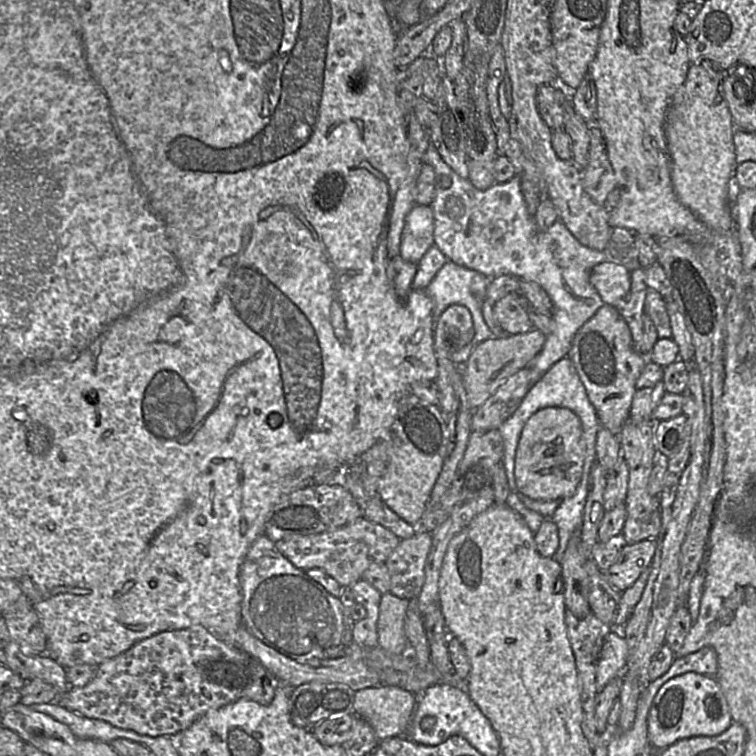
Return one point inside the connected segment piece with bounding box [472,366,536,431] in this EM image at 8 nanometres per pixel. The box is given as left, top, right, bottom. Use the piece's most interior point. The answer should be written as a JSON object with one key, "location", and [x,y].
{"location":[507,398]}

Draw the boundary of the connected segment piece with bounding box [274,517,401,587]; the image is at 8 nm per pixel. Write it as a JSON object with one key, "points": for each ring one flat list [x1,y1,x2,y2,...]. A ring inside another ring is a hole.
{"points":[[361,517,351,524,332,531,311,535,290,535,274,543,278,551,302,571,320,568,342,587,349,587,361,580,364,572,373,563,385,563,400,540,389,529]]}

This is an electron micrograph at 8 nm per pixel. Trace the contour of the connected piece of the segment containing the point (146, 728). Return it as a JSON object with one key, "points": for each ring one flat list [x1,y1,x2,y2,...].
{"points":[[202,626,164,631,135,643,125,652,95,667,92,680,83,687,72,687,58,696,61,706,92,719,151,737,173,736,189,728,206,713,239,699,269,705,276,689,283,684,262,663,238,647,218,639]]}

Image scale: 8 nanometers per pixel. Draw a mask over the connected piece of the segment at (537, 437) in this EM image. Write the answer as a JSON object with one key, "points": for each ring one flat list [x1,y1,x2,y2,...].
{"points":[[546,407,527,421,515,455,515,481,517,491,533,500,563,499,573,495,583,472,582,426,578,416,565,407]]}

